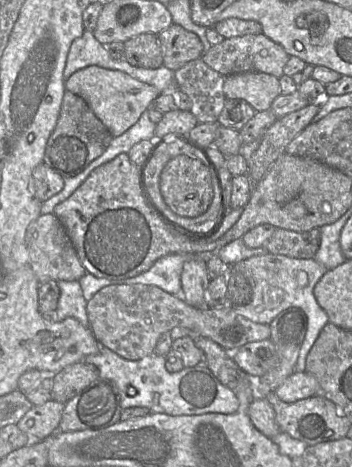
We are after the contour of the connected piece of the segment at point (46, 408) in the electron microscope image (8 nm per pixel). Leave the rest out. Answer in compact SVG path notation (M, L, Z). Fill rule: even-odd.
M54 400L33 406L16 424L31 441L43 441L59 431L64 404Z

